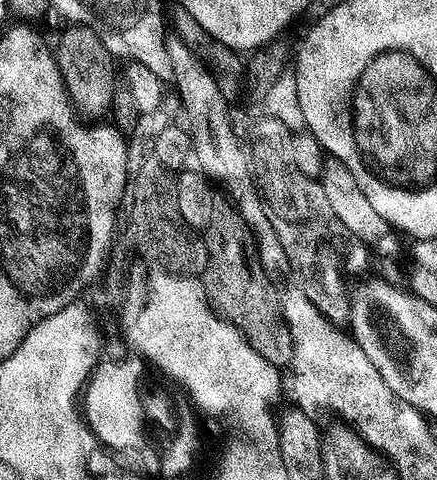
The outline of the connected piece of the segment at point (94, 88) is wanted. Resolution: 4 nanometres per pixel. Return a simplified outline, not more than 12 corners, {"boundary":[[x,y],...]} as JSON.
{"boundary":[[67,26],[53,51],[72,105],[106,117],[116,61],[88,28]]}

